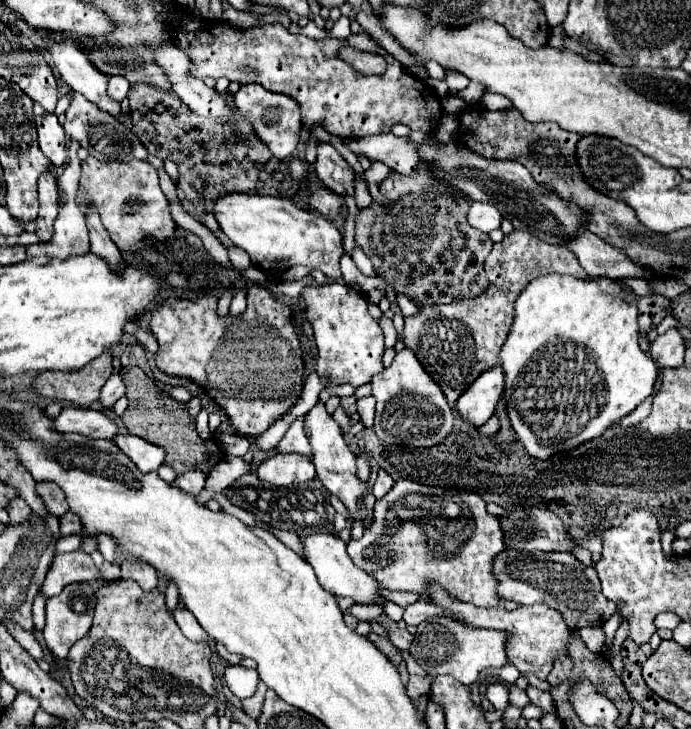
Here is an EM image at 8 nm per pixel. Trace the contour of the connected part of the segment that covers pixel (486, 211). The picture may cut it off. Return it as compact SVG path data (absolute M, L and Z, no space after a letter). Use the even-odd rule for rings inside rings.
M472 202L466 220L472 228L478 228L482 232L492 232L496 228L500 228L502 222L502 215L496 206L492 204L484 204L484 202Z

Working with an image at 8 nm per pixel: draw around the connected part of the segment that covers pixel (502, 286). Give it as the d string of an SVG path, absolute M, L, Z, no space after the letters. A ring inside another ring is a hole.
M514 230L504 236L502 242L494 244L492 252L484 260L484 270L488 276L488 288L482 296L472 300L454 300L450 304L434 304L428 314L420 312L420 318L406 318L400 334L404 346L416 354L452 406L484 370L498 364L498 352L502 350L514 322L514 300L520 296L522 288L526 288L526 282L540 274L590 278L566 246L542 242L522 230Z

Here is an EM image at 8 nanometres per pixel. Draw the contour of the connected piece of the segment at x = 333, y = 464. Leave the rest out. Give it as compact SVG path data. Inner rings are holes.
M318 402L308 414L306 414L306 420L304 420L304 426L310 428L310 444L312 444L312 450L314 450L314 466L316 466L316 476L318 480L324 484L324 488L330 492L330 494L336 494L342 504L346 506L350 518L356 522L364 522L364 528L370 528L374 524L374 512L372 510L366 510L364 506L360 506L360 500L370 492L370 486L368 482L360 480L358 478L358 472L356 472L356 462L354 462L354 454L352 450L344 444L344 438L342 438L342 430L340 426L336 424L334 418L328 416L326 408L322 402Z

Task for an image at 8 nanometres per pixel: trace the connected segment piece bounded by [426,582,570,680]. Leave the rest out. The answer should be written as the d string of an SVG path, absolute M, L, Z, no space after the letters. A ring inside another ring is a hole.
M430 582L428 588L428 600L432 604L442 606L444 610L452 612L458 622L470 628L494 628L494 630L504 630L510 634L510 640L506 642L506 658L510 664L514 664L520 672L532 672L540 680L546 680L546 676L552 670L552 662L556 654L566 652L566 640L570 634L570 628L566 628L566 622L554 608L546 604L532 604L532 606L518 606L516 610L508 612L506 608L476 608L474 604L464 604L452 598L446 590L440 588L440 584Z

